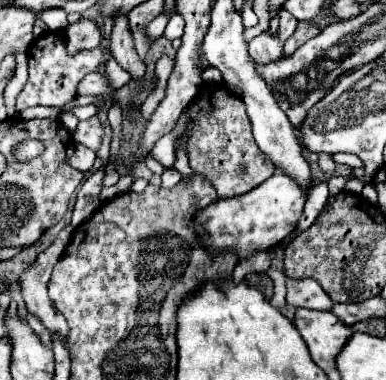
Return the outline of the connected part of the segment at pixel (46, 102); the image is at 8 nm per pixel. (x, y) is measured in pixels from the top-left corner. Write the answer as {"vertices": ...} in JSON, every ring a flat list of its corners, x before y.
{"vertices":[[44,33,40,39,36,39,28,51,28,57,30,57,28,59,30,79,16,99,18,111,24,111,34,105,44,105,44,107,66,105,70,99,76,97,76,87,84,79,84,75,96,71,98,65,104,61,104,53,100,51,100,47,92,51,80,51,78,55,68,55,64,37,56,33]]}

